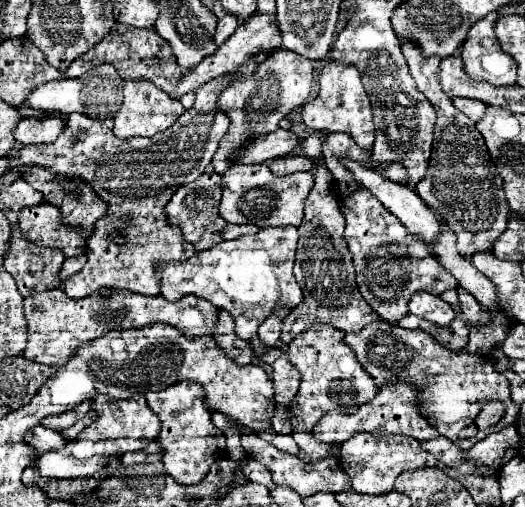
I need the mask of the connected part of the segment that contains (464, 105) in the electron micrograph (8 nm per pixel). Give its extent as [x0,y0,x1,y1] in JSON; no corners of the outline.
[452,97,486,121]

